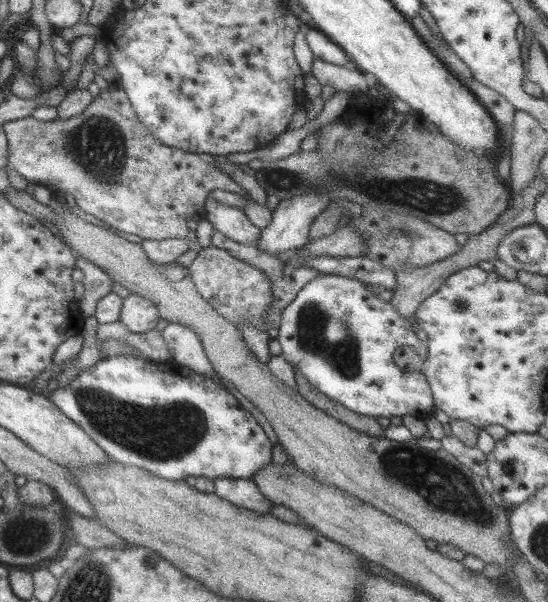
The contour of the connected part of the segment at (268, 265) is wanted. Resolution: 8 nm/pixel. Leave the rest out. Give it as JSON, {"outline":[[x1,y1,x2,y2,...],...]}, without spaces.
{"outline":[[214,228,211,234,211,245,226,250,227,254,232,257,256,267,261,270,261,272,265,273,265,276,271,280,271,283,269,283,271,284,271,303,269,303,267,311,263,313,263,322,267,324,267,327,269,327,272,332,280,323,281,311,283,311,283,308,286,305,289,305,289,303,293,301,293,298,297,295,297,291,299,291,305,283,309,283,309,279,315,279,315,277,319,275,319,272,316,269,311,269,305,265,301,267,287,267,287,265,284,265,284,263,281,263,281,261,277,259,275,254,259,251,255,246,247,245,245,243,235,243,235,241,231,241,231,239,225,237,225,235]]}

